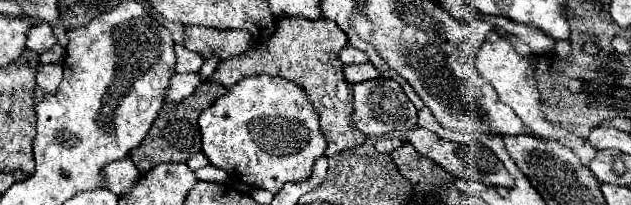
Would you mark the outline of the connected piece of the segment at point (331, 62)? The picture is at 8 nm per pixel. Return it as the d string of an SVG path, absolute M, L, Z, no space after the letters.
M282 18L276 24L274 34L262 42L254 44L246 54L240 54L238 58L228 58L224 64L218 64L216 72L210 76L210 82L218 82L222 86L232 86L244 76L258 76L258 74L270 74L270 76L282 76L286 80L296 82L304 88L308 94L308 100L320 114L320 130L324 138L328 140L326 156L334 156L342 150L360 146L366 142L364 134L358 134L354 130L354 124L350 122L350 114L354 112L350 90L352 84L346 82L338 54L348 44L346 34L326 18L318 20L304 20L304 18Z

